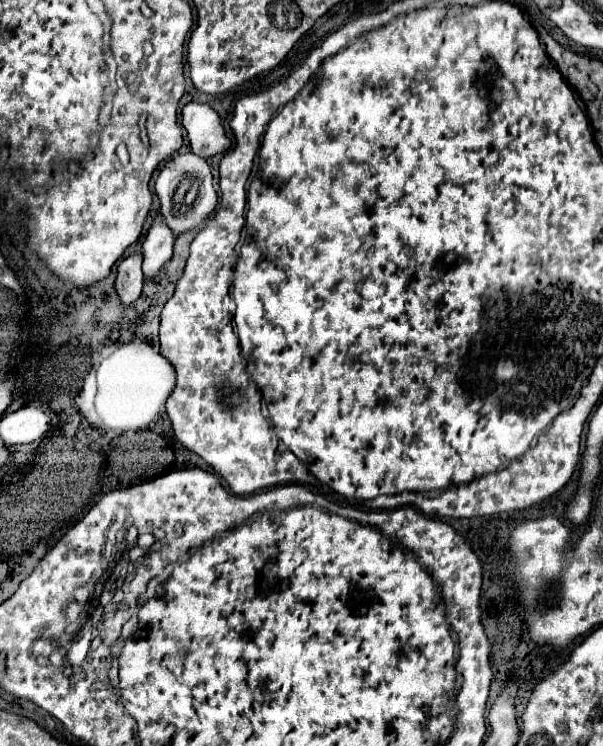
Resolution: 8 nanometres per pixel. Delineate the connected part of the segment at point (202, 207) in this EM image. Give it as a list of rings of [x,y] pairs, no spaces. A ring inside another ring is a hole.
[[[192,151],[176,153],[172,159],[168,159],[164,163],[164,167],[160,169],[160,175],[156,179],[156,195],[160,199],[160,213],[162,213],[164,221],[168,223],[168,227],[172,227],[174,233],[192,229],[200,221],[208,219],[218,203],[218,195],[212,185],[212,169],[204,157],[198,157]],[[188,195],[190,195],[190,203],[188,203]],[[174,207],[188,207],[188,211],[180,213]]]

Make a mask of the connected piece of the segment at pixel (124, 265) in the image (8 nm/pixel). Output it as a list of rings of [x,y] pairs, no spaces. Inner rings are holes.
[[[136,251],[134,255],[126,257],[118,265],[118,275],[116,275],[116,291],[122,299],[122,303],[130,305],[134,303],[144,285],[144,273],[142,273],[142,251]]]

